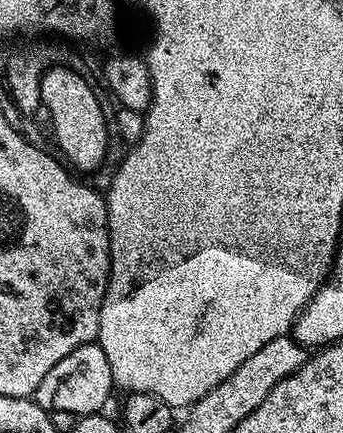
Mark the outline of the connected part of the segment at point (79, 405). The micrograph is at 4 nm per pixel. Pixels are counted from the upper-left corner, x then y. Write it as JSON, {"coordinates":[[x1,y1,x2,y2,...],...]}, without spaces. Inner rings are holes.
{"coordinates":[[91,342,82,348,74,348,70,356,58,360,58,364,54,364,50,372,46,372,42,384,38,384,34,400,43,410,55,412,57,415,83,416,101,413,112,390,114,391,114,368,110,360,106,360,106,352,102,352,100,345]]}

